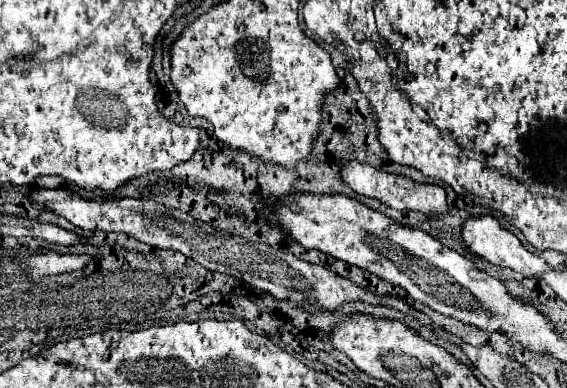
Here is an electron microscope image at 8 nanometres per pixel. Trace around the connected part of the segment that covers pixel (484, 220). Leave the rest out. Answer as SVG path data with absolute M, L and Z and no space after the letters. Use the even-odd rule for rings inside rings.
M473 217L473 219L465 221L461 235L463 235L463 241L467 243L467 247L471 247L471 251L475 251L477 255L481 255L483 259L487 259L487 261L493 263L493 265L509 267L509 269L521 273L523 277L537 277L537 279L539 279L541 275L545 275L545 273L551 271L551 267L549 267L541 257L537 257L537 255L533 255L531 251L527 251L527 249L521 245L521 241L519 241L513 233L505 231L505 229L499 225L499 221L493 219L493 217Z

